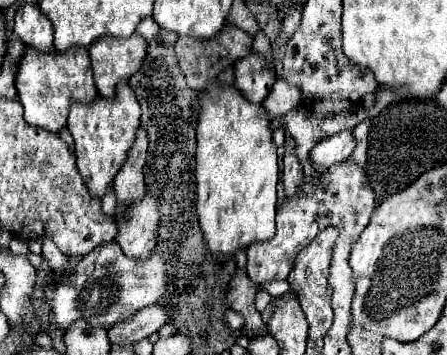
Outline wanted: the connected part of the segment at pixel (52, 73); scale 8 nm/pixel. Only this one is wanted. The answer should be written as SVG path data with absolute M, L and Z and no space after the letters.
M28 47L20 59L16 89L18 99L24 105L26 123L50 133L60 133L60 129L66 127L68 109L72 103L92 103L98 97L88 51L80 47L72 47L66 53L52 51L50 55L38 55L38 51Z

